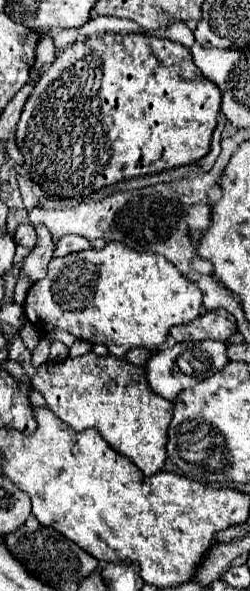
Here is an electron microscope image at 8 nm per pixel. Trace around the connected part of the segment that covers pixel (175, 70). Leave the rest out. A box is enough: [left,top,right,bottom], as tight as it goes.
[16,33,221,197]

